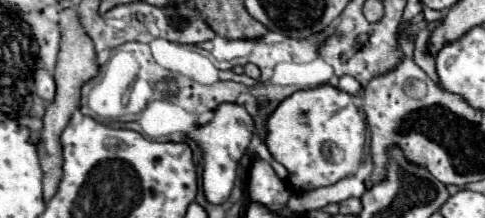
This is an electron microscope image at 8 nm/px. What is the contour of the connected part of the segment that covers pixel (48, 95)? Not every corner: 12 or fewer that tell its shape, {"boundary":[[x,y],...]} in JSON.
{"boundary":[[43,68],[35,72],[35,94],[51,102],[55,80]]}

